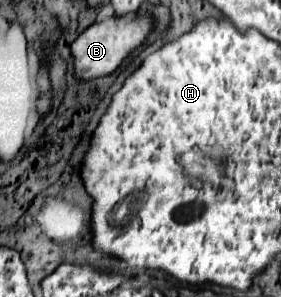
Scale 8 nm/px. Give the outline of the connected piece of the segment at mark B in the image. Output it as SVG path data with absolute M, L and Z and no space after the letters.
M105 18L103 22L91 24L83 34L79 34L79 38L71 44L71 54L73 54L73 66L75 66L75 80L85 82L85 80L93 80L99 76L107 76L111 74L117 66L121 66L121 62L147 38L147 34L153 28L153 20L151 18Z

